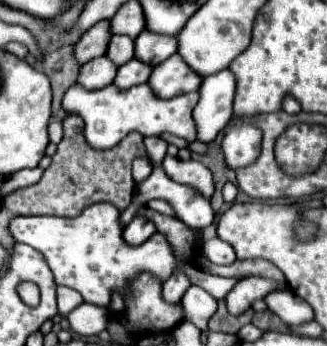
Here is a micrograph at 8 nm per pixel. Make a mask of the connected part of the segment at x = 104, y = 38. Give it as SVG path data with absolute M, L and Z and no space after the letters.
M100 21L92 29L88 29L80 41L76 43L76 59L80 65L88 63L94 57L100 57L108 49L108 41L112 39L110 21Z

